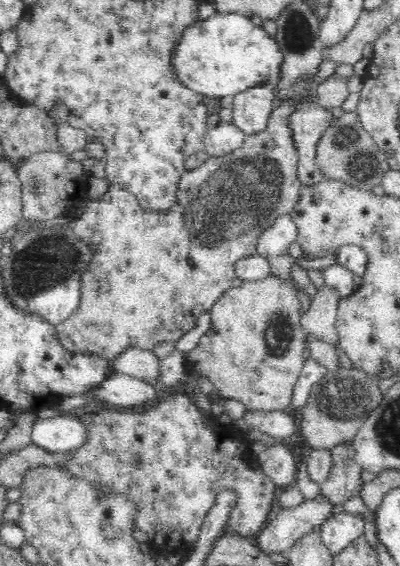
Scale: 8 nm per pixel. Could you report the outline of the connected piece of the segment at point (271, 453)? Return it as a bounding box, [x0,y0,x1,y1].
[257,444,297,486]

